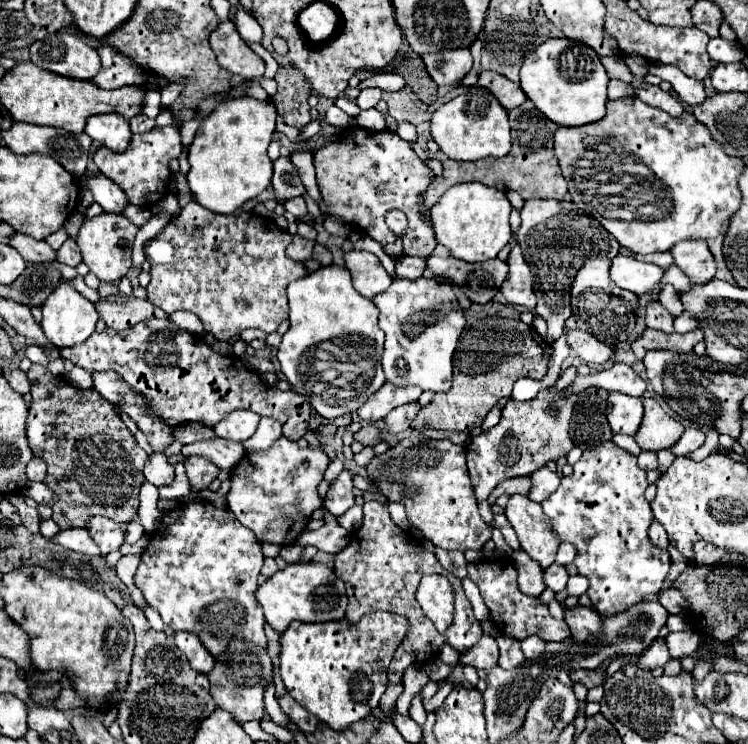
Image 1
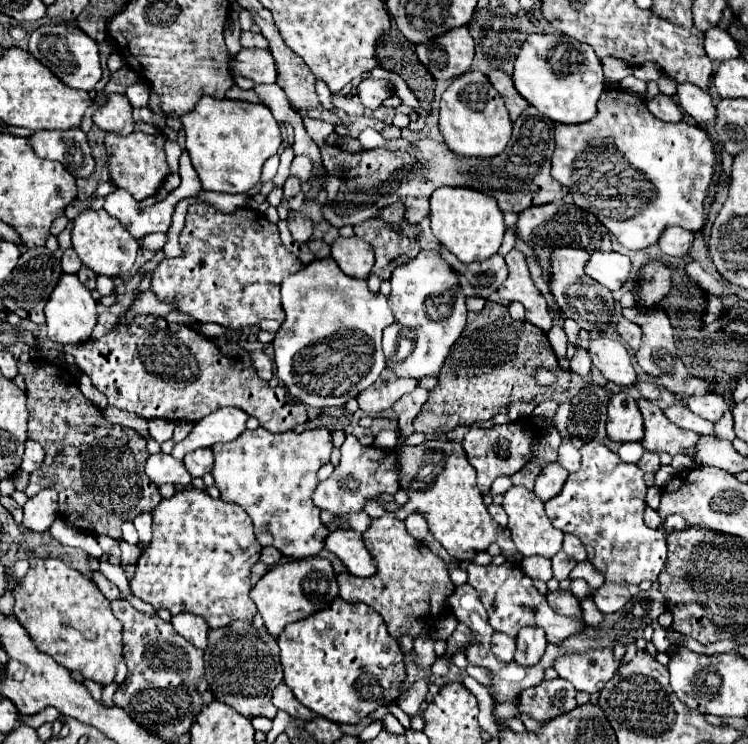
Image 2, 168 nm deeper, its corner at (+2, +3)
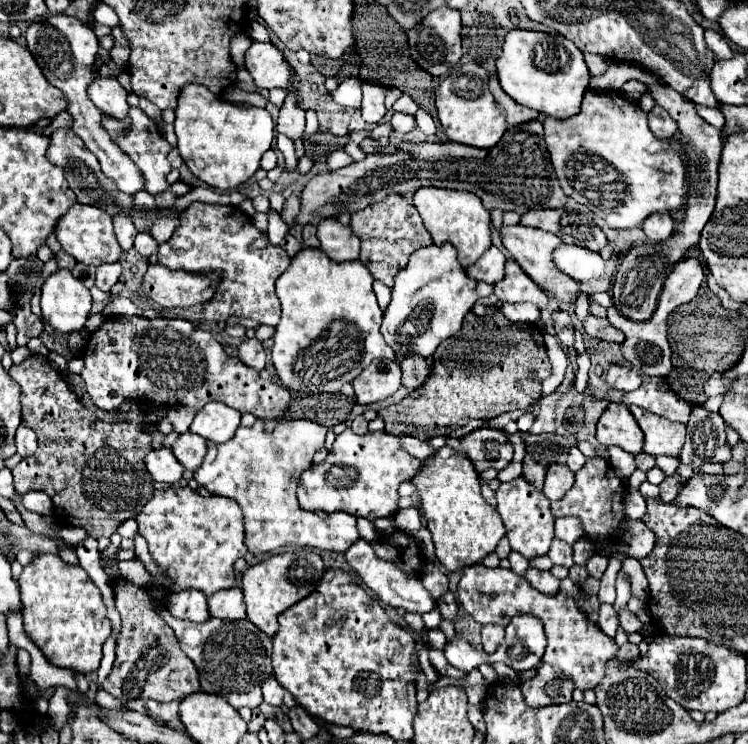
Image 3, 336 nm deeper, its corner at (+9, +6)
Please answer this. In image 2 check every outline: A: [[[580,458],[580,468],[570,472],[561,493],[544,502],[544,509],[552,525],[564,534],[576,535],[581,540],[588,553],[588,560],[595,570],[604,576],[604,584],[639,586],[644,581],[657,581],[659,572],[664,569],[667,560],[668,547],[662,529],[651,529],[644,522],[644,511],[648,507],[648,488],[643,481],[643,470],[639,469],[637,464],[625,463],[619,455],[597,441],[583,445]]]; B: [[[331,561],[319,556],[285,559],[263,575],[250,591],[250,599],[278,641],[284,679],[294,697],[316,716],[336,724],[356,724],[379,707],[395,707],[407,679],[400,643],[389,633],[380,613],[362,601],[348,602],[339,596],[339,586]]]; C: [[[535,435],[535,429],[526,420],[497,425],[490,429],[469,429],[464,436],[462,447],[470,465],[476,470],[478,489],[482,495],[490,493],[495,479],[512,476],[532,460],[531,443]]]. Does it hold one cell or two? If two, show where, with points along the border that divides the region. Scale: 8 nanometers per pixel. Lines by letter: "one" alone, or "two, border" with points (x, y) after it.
A: one
B: two, border (338, 597), (326, 607), (311, 615), (291, 622), (278, 637)
C: one

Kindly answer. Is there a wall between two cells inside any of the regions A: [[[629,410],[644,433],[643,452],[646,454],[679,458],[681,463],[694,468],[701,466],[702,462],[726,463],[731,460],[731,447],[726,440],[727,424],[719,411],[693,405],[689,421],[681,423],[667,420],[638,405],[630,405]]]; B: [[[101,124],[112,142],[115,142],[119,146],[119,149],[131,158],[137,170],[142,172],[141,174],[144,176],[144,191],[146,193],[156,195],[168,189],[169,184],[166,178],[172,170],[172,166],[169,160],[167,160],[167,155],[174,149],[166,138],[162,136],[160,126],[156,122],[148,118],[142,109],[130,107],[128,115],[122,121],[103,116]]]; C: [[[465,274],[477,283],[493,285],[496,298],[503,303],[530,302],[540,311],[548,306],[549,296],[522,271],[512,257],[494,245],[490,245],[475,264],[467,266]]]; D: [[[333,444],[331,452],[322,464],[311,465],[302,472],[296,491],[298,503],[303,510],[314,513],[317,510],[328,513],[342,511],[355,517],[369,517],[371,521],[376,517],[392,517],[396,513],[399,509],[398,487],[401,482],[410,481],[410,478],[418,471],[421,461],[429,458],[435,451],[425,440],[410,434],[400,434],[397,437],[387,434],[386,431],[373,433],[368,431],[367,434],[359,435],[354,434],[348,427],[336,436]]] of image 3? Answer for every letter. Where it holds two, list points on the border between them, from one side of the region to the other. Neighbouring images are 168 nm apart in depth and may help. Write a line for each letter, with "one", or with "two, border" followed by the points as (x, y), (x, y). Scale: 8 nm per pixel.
A: two, border (685, 423), (685, 437), (679, 457)
B: one
C: two, border (508, 257), (504, 263), (502, 277), (492, 284)
D: two, border (398, 437), (399, 444), (420, 461)

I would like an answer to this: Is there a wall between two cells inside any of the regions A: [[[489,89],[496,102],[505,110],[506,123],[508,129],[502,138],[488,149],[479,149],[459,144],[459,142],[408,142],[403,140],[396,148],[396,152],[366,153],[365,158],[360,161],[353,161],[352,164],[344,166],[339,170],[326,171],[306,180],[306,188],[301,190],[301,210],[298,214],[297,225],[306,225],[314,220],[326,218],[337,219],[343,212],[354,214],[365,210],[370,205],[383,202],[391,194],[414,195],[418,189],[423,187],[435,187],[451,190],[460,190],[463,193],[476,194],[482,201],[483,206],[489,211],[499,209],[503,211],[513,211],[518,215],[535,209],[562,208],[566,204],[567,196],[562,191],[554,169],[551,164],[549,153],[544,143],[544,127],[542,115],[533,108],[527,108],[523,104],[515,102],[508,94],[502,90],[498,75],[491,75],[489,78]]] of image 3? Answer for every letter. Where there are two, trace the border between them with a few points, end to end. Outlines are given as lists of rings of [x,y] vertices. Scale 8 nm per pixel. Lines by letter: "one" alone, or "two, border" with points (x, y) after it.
A: two, border (541, 118), (528, 119), (509, 127)

